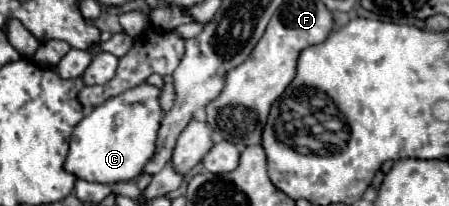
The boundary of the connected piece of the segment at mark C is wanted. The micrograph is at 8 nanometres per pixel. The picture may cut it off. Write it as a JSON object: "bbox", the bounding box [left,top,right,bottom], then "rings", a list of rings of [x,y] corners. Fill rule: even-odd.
{"bbox":[65,84,163,184],"rings":[[[139,84],[119,96],[93,108],[73,130],[65,170],[75,178],[99,184],[133,180],[155,152],[155,136],[163,110],[159,106],[159,88]]]}

